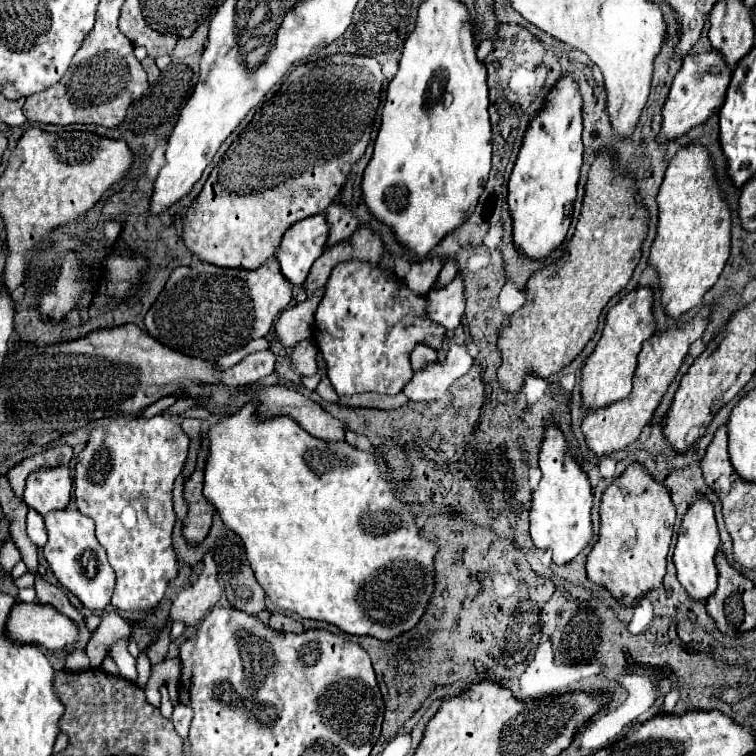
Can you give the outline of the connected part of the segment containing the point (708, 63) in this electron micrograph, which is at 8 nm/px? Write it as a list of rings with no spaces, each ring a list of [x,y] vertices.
[[[709,48],[701,54],[689,54],[683,60],[683,68],[677,72],[669,98],[663,106],[663,126],[659,140],[669,142],[677,136],[683,136],[687,130],[691,130],[697,124],[703,124],[713,112],[717,112],[723,106],[723,96],[727,94],[727,84],[731,82],[731,68],[719,56],[715,48]]]

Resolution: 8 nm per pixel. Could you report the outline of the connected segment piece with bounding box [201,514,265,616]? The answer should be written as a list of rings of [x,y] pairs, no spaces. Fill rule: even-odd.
[[[219,514],[213,516],[213,526],[211,526],[211,532],[207,534],[207,538],[201,542],[201,546],[205,548],[211,548],[217,564],[219,564],[219,576],[221,580],[225,582],[225,592],[227,592],[227,600],[233,608],[237,610],[243,610],[251,616],[257,616],[259,612],[265,610],[265,592],[263,588],[259,586],[259,582],[255,580],[253,572],[251,572],[251,566],[247,564],[247,556],[245,556],[245,548],[243,548],[243,540],[231,532]]]

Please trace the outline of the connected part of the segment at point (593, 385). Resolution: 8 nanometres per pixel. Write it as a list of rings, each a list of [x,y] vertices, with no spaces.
[[[635,288],[627,296],[623,296],[607,314],[607,324],[601,340],[597,342],[593,354],[587,358],[583,368],[583,402],[587,408],[601,408],[615,400],[623,400],[631,392],[633,376],[637,368],[637,354],[641,352],[641,344],[655,332],[653,318],[653,290],[651,288]]]

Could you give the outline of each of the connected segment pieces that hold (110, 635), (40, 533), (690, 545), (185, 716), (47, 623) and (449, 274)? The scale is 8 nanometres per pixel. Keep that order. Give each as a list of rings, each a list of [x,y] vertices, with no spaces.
[[[105,612],[101,616],[101,624],[99,628],[93,632],[89,644],[87,644],[87,656],[91,660],[91,668],[97,668],[97,664],[103,662],[109,644],[125,638],[131,634],[131,622],[123,620],[119,614],[115,612]]]
[[[29,510],[27,514],[27,534],[29,538],[39,546],[43,548],[45,542],[47,542],[47,530],[45,530],[45,522],[43,522],[43,516],[35,510]]]
[[[699,496],[697,500],[693,500],[691,508],[683,516],[683,522],[679,528],[679,540],[677,540],[675,556],[673,556],[679,582],[689,592],[689,596],[695,600],[707,600],[715,592],[715,586],[717,586],[715,552],[717,548],[719,548],[719,530],[717,530],[713,504],[705,496]]]
[[[177,704],[177,706],[175,706],[175,710],[173,710],[173,718],[171,718],[171,722],[173,722],[173,726],[175,726],[177,734],[179,734],[183,740],[187,740],[191,720],[193,720],[193,710],[191,710],[189,706]]]
[[[17,602],[7,618],[7,636],[17,644],[35,644],[47,650],[75,646],[77,626],[53,606]]]
[[[451,258],[451,260],[447,260],[447,262],[445,262],[445,266],[443,266],[443,270],[441,270],[439,278],[437,278],[437,280],[439,280],[439,284],[441,284],[441,288],[443,288],[443,286],[447,286],[447,284],[455,278],[455,274],[457,274],[457,260],[453,260],[453,258]]]

